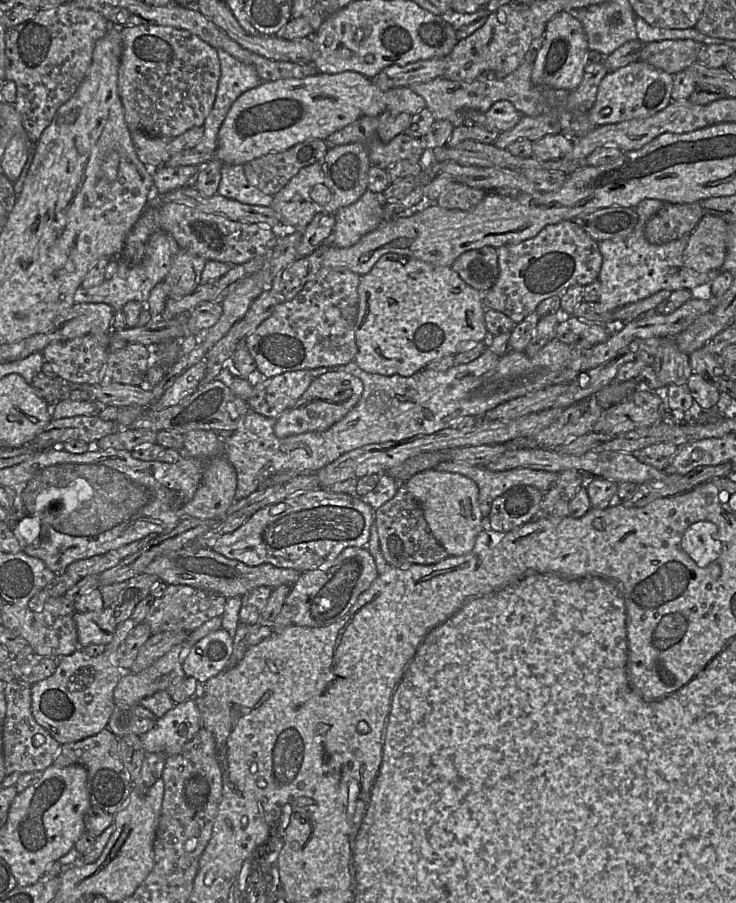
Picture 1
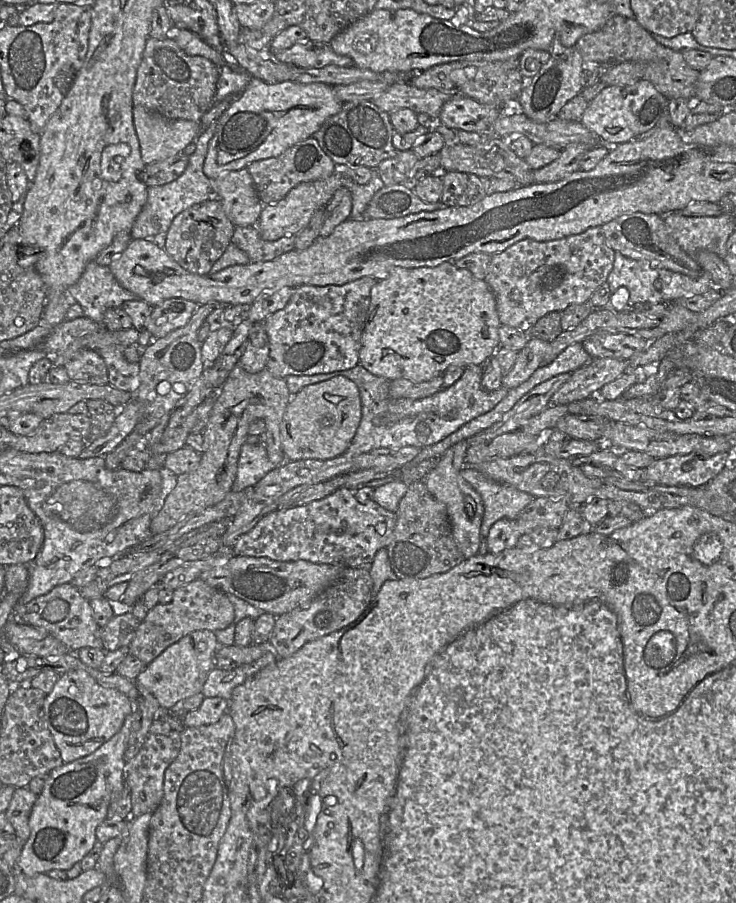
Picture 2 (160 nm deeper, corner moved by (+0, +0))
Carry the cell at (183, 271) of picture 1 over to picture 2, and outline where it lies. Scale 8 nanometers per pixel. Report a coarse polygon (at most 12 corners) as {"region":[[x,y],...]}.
{"region":[[211,198],[173,219],[163,248],[206,275],[235,227]]}

